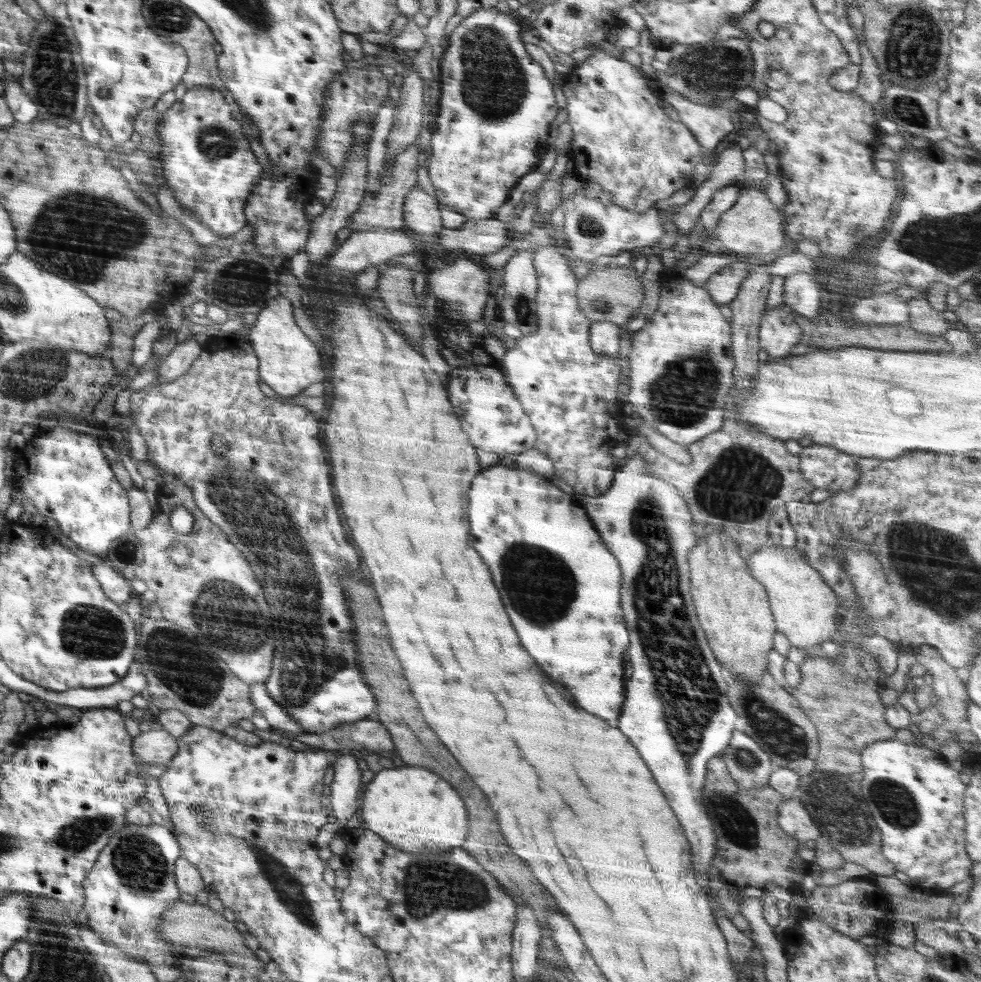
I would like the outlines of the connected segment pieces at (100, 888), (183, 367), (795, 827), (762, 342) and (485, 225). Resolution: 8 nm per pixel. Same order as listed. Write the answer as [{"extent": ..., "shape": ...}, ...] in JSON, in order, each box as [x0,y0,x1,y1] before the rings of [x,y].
[{"extent":[83,822,181,965],"shape":[[[151,822],[146,825],[127,823],[116,834],[111,836],[110,842],[100,851],[98,862],[92,867],[91,874],[83,883],[86,890],[86,902],[83,910],[88,914],[89,928],[100,932],[100,936],[112,944],[114,948],[122,949],[128,956],[134,956],[145,962],[146,955],[162,958],[169,965],[175,965],[179,957],[174,956],[172,945],[158,933],[158,924],[162,916],[172,904],[180,900],[180,889],[176,887],[174,878],[175,862],[181,856],[180,843],[169,826]]]},{"extent":[158,336,203,383],"shape":[[[194,336],[177,343],[158,367],[158,383],[172,381],[186,373],[203,349]]]},{"extent":[777,796,820,844],"shape":[[[797,796],[783,799],[780,803],[777,823],[785,833],[792,835],[800,844],[806,843],[807,840],[816,841],[820,837],[820,831]]]},{"extent":[758,308,802,360],"shape":[[[780,308],[766,310],[762,314],[758,330],[758,344],[766,350],[769,360],[792,356],[791,348],[800,343],[802,330],[796,325],[792,313]]]},{"extent":[438,216,519,255],"shape":[[[492,216],[484,220],[468,219],[466,224],[464,224],[462,228],[458,228],[458,230],[444,228],[438,236],[438,243],[440,243],[440,246],[444,247],[444,249],[450,251],[462,250],[474,254],[486,255],[500,251],[501,248],[504,248],[504,246],[508,244],[510,238],[519,239],[514,238],[512,234],[514,234],[514,229],[512,229],[508,223],[500,221],[496,216]]]}]

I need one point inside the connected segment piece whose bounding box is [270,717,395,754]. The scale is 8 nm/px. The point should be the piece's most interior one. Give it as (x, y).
(367, 735)

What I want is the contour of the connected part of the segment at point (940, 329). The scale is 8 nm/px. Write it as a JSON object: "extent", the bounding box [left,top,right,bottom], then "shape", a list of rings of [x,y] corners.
{"extent":[908,296,951,336],"shape":[[[926,296],[908,299],[908,324],[920,333],[943,336],[951,323],[942,312],[936,311]]]}

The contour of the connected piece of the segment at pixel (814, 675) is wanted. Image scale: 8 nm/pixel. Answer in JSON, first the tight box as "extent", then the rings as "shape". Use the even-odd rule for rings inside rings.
{"extent":[785,654,898,775],"shape":[[[823,654],[807,658],[799,668],[801,681],[797,685],[786,685],[785,689],[796,697],[800,708],[818,730],[820,754],[816,762],[817,768],[846,775],[861,772],[861,752],[864,748],[870,743],[894,739],[898,734],[898,730],[885,721],[885,706],[876,688],[854,679]]]}

